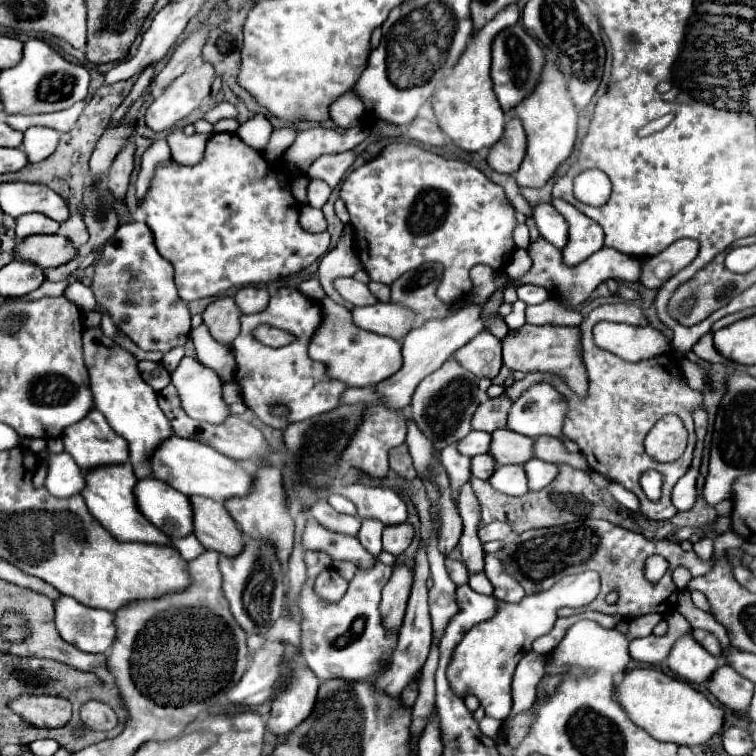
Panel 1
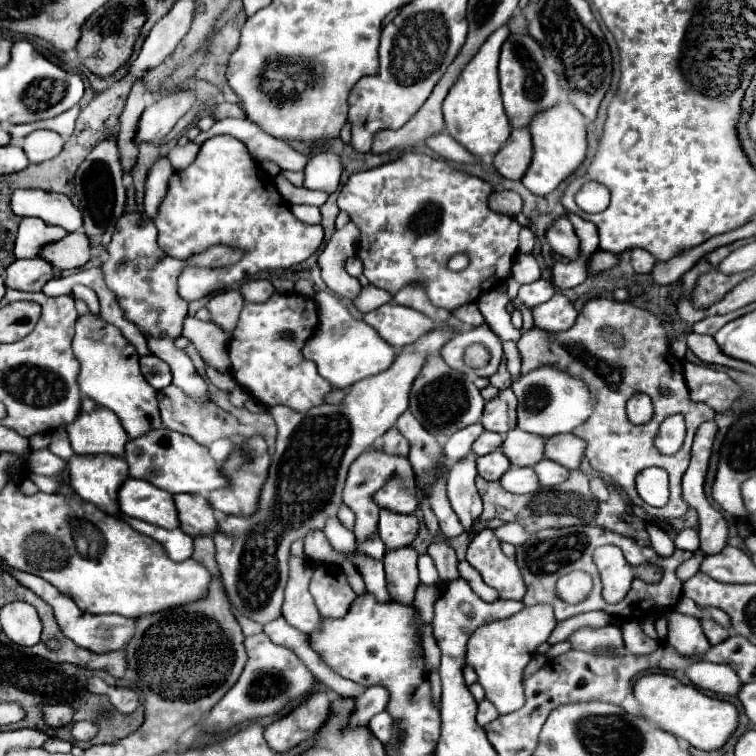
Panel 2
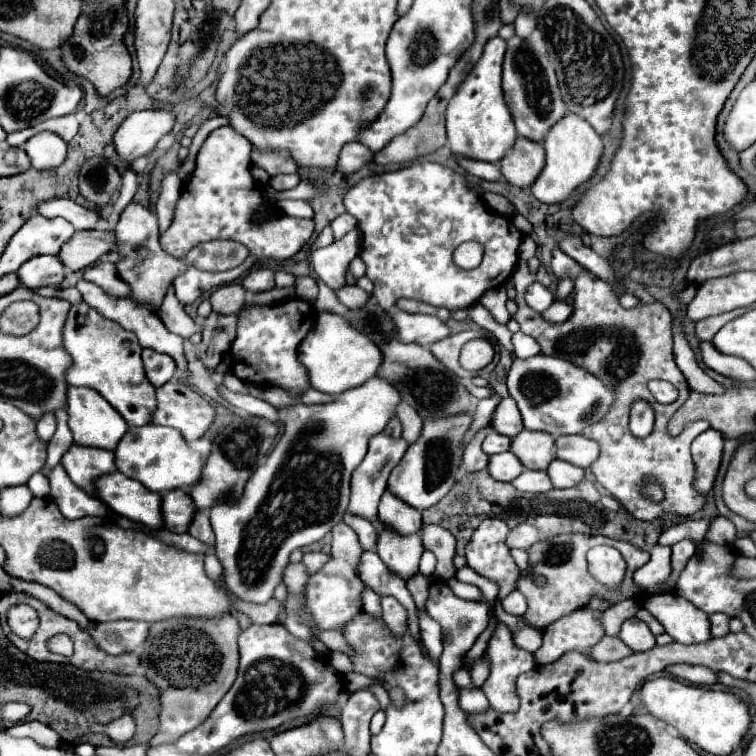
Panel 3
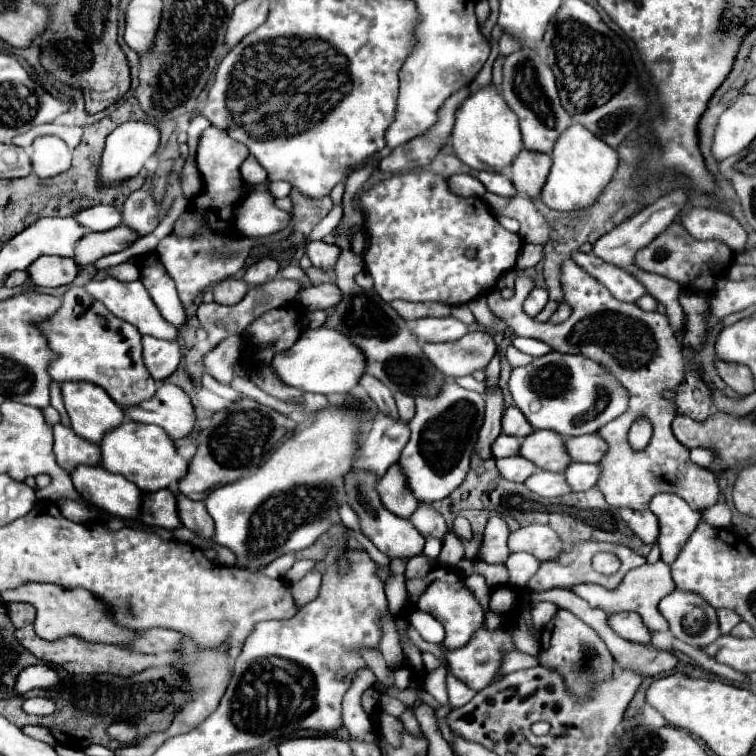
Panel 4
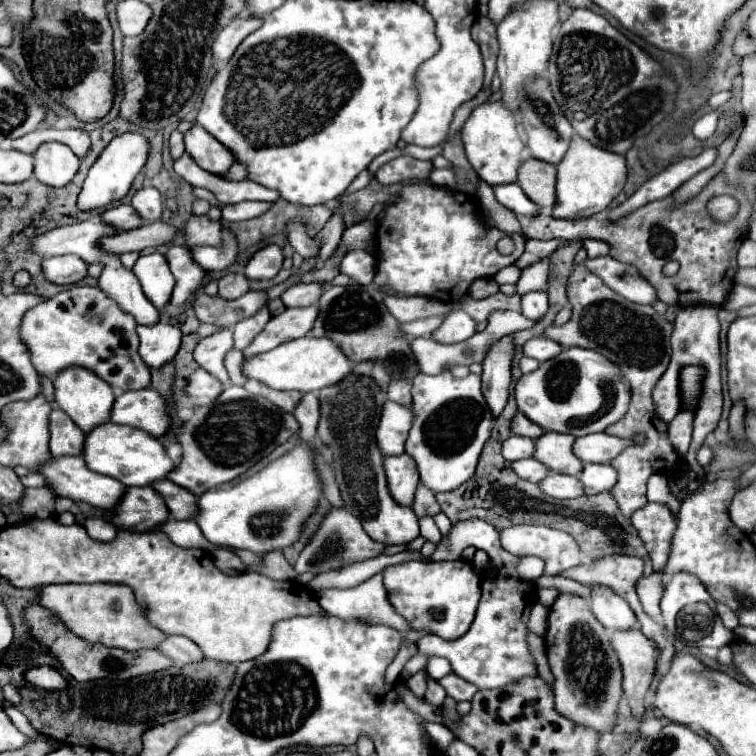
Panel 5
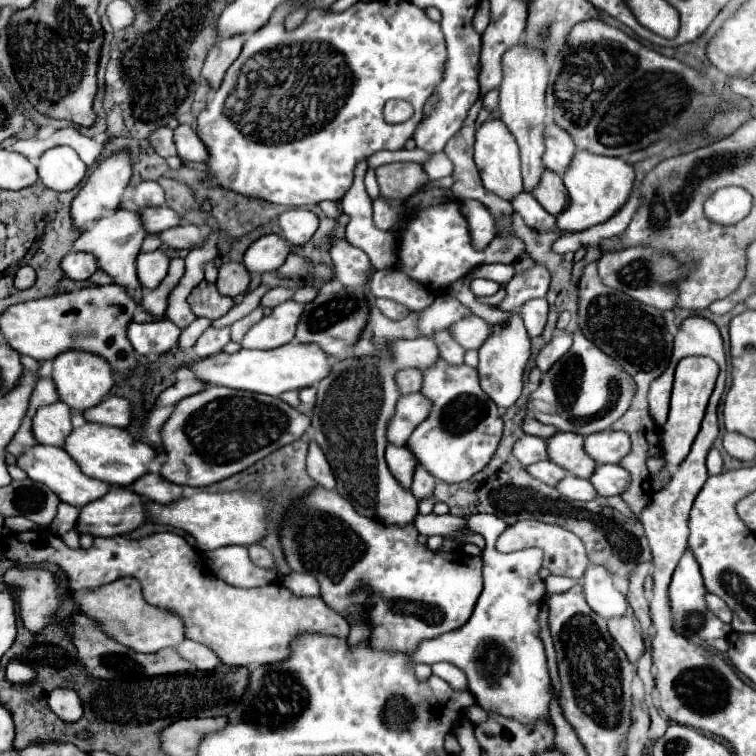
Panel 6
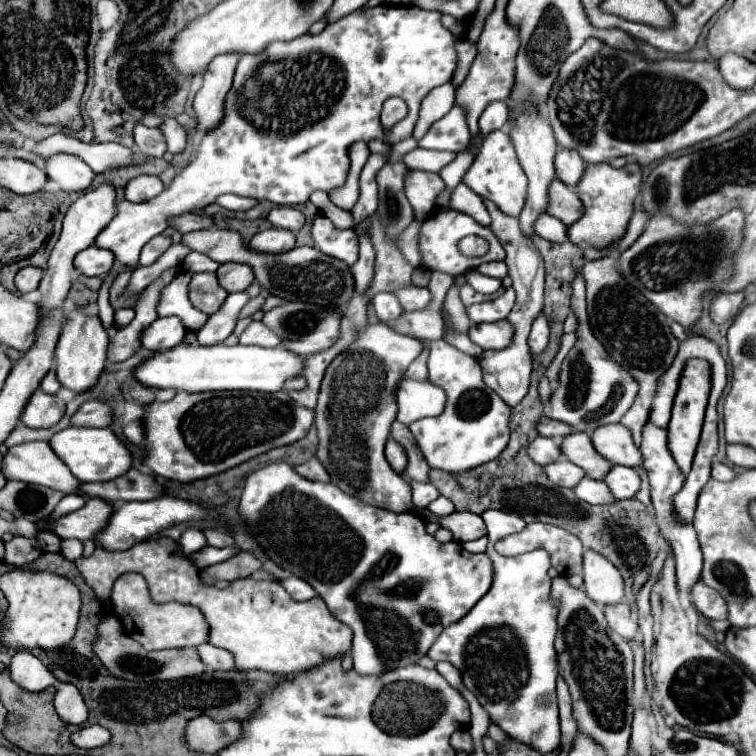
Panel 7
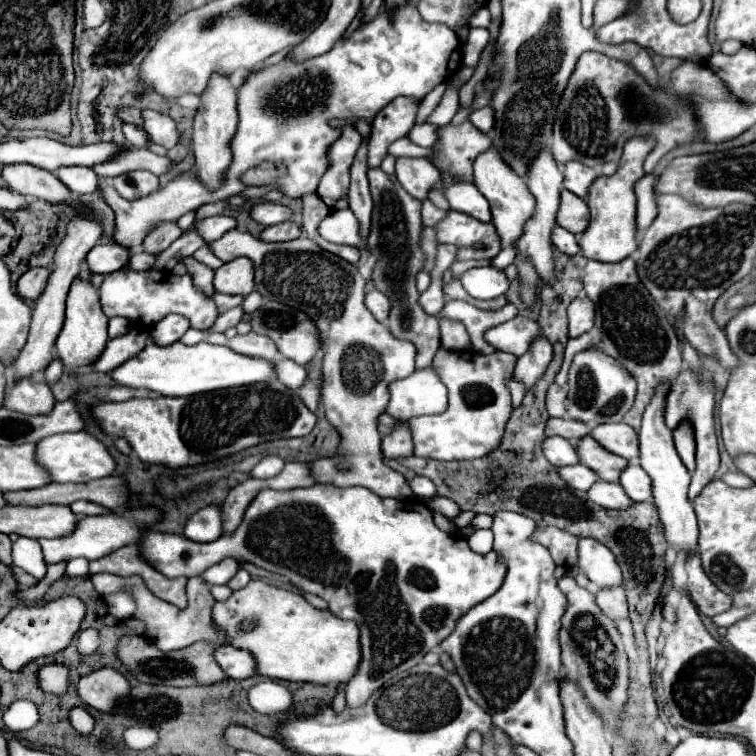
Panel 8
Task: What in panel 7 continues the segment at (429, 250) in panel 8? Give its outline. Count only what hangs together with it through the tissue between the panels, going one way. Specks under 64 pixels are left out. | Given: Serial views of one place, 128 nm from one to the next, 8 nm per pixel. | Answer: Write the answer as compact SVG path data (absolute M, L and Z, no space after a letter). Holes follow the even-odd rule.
M416 220L398 236L398 248L400 252L406 256L406 260L418 268L420 264L420 254L418 254L418 234L420 234L420 224L416 224Z

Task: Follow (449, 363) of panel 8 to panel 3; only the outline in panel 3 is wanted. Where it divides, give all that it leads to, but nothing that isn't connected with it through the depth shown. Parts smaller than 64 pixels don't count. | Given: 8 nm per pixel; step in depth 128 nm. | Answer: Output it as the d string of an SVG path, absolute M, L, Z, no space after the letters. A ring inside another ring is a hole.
M448 416L444 420L428 420L428 424L424 424L422 428L420 440L408 448L402 462L390 472L388 492L416 510L430 508L440 498L444 498L458 480L462 456L460 442L464 432L470 428L470 422L472 416Z

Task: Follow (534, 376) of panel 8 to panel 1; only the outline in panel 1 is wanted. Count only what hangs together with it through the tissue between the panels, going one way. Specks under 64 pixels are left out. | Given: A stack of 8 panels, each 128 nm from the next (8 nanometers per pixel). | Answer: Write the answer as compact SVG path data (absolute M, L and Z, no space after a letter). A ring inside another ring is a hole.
M526 284L526 286L520 286L518 288L518 298L526 304L540 304L544 300L548 300L548 292L540 286L532 286L532 284Z

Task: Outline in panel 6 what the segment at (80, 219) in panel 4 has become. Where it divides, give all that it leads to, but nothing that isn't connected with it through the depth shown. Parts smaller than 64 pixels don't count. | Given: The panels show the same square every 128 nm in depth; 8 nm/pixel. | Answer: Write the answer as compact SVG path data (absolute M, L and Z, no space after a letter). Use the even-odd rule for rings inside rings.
M166 206L164 208L138 208L136 212L140 212L138 216L140 216L146 232L160 232L160 230L182 224L182 218Z

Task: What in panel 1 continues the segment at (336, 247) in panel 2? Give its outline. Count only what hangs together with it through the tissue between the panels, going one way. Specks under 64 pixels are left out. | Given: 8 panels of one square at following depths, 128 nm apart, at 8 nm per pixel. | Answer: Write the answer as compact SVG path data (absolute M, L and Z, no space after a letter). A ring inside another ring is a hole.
M340 278L336 280L336 290L340 292L340 296L348 302L352 302L354 306L368 306L368 304L376 304L376 296L368 290L366 284L354 280L354 278Z

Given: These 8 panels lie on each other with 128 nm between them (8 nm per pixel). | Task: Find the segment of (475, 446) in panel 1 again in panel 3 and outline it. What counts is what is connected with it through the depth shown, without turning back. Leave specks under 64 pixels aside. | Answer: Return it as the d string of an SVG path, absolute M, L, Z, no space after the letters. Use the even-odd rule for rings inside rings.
M488 430L488 434L486 434L486 438L484 438L484 442L482 442L482 450L490 456L490 454L498 454L498 452L504 452L504 450L508 450L508 444L510 444L512 440L508 438L508 436L502 436L502 434L498 434L498 432L494 432L494 430Z

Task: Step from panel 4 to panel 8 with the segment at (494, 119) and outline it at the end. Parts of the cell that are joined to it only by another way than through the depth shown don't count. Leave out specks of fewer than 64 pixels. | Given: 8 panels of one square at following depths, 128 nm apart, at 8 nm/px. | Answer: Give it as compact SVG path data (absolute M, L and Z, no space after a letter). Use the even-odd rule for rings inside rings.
M494 146L490 150L486 150L486 152L482 152L476 158L474 168L476 168L476 172L474 172L474 184L486 196L486 200L490 202L492 224L496 226L496 230L498 230L498 234L502 238L502 252L492 260L492 266L498 268L498 270L504 270L514 260L512 244L520 238L524 220L528 220L528 216L532 216L532 212L534 212L534 200L532 200L532 194L528 192L526 180L520 178L520 176L516 176L516 172L512 172L512 168L508 168L508 164L504 162L504 158L500 156L500 152Z

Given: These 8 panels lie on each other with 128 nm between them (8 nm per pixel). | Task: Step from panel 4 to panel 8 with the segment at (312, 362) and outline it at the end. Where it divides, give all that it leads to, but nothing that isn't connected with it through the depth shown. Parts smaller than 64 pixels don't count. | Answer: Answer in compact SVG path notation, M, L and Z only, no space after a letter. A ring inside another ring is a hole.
M174 342L170 346L148 344L138 356L130 358L112 372L112 378L130 388L148 388L164 396L192 396L198 392L212 392L232 386L250 386L258 382L268 382L274 376L274 362L266 358L244 356L232 352L228 346L214 346L210 342L200 342L196 346L186 346Z

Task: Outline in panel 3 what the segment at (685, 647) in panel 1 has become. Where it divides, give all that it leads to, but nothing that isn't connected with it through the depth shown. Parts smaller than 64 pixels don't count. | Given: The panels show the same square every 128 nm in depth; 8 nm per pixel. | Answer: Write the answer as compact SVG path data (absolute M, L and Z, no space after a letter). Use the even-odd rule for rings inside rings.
M654 594L642 604L680 644L700 644L710 638L708 614L678 594Z

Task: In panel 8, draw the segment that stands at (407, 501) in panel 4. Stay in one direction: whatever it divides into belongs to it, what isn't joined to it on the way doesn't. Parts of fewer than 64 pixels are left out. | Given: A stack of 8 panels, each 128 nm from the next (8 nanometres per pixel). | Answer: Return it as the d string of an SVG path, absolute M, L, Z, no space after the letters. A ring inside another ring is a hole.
M406 422L400 424L400 428L396 428L396 432L392 432L392 436L384 436L382 440L382 452L388 460L398 460L398 458L406 458L413 454L413 441Z

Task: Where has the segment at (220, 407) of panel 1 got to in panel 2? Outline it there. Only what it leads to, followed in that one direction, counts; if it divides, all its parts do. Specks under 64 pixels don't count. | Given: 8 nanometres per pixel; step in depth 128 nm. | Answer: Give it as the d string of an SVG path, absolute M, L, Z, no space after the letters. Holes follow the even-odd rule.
M148 338L148 346L152 348L152 354L156 354L170 366L174 386L182 388L184 394L188 394L194 400L210 400L206 380L196 372L188 354L174 346L172 338Z

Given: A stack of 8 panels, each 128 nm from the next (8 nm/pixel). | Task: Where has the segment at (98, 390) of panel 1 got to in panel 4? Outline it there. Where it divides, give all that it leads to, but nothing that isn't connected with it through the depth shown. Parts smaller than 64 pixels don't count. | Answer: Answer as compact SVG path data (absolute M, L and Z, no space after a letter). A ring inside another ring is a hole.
M72 286L64 298L62 298L62 306L56 312L56 316L52 316L52 320L46 320L42 324L38 324L38 328L46 334L48 346L52 348L52 352L58 354L58 360L50 364L48 372L52 376L52 380L56 382L92 382L100 388L104 388L108 392L108 396L122 408L130 408L130 406L138 406L144 400L150 400L156 392L156 382L152 380L152 376L148 376L148 370L144 368L142 362L142 342L140 342L140 332L124 322L124 320L116 320L116 316L112 316L104 304L100 304L98 300L94 300L84 288L80 286Z

